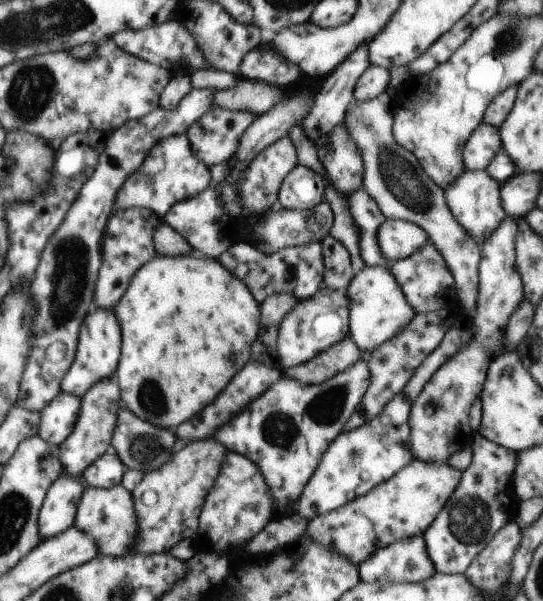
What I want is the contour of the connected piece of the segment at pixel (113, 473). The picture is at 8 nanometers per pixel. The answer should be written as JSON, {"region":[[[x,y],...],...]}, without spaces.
{"region":[[[108,450],[91,463],[82,476],[87,486],[108,489],[120,484],[126,469],[117,454]]]}

